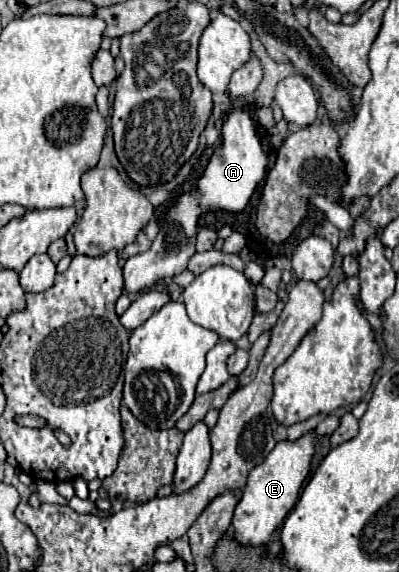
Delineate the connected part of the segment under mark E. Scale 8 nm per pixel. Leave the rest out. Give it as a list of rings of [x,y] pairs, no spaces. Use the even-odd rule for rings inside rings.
[[[309,430],[307,434],[293,442],[291,440],[277,442],[271,454],[263,460],[263,464],[249,472],[247,486],[243,488],[243,496],[233,516],[233,536],[237,538],[237,542],[257,546],[265,544],[271,538],[275,528],[285,520],[285,516],[291,512],[299,498],[301,486],[311,472],[311,460],[315,454],[317,440],[319,440],[317,432]]]

